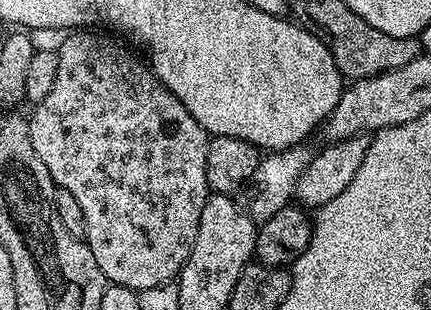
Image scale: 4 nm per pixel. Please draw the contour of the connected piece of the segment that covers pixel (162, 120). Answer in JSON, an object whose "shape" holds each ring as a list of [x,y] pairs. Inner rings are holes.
{"shape":[[[77,29],[69,34],[67,41],[58,49],[59,70],[55,76],[55,85],[51,85],[51,93],[43,97],[43,101],[32,108],[33,115],[28,116],[31,145],[35,145],[35,153],[39,153],[39,161],[47,165],[47,173],[51,173],[57,187],[67,189],[75,201],[79,201],[79,209],[83,209],[85,222],[85,244],[95,253],[95,262],[103,269],[106,280],[118,287],[126,287],[132,291],[155,289],[155,285],[172,283],[181,274],[183,265],[195,245],[195,237],[199,233],[199,217],[203,217],[203,205],[210,197],[207,185],[207,145],[210,141],[208,131],[202,129],[199,121],[187,113],[183,101],[175,97],[157,80],[152,67],[144,58],[132,55],[125,47],[120,47],[113,39],[105,35],[96,35],[93,29]]]}

